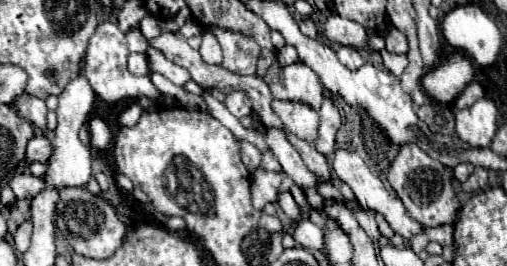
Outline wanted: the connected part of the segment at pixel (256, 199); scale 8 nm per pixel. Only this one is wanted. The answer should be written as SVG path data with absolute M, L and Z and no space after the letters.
M255 169L251 175L251 193L253 193L253 205L257 209L263 209L267 203L275 203L277 201L277 193L279 193L279 183L285 179L287 175L283 171L279 173L271 173L265 169Z

